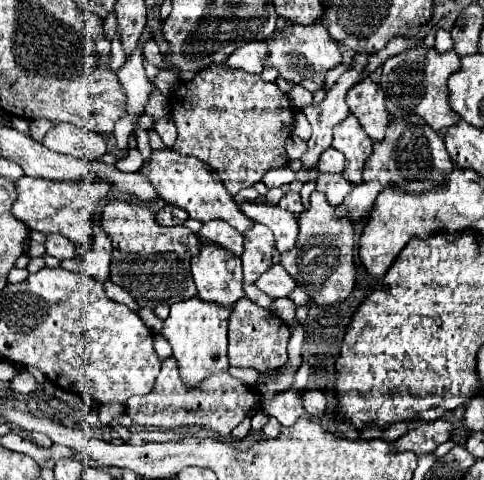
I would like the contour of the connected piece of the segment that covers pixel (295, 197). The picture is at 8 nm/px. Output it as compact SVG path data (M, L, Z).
M286 192L286 194L282 196L282 200L278 202L278 206L284 208L284 210L288 210L288 212L292 212L292 214L300 214L300 212L304 210L302 198L300 198L298 192Z

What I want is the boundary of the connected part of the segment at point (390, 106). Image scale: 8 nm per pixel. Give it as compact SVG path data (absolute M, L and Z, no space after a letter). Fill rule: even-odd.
M424 42L404 50L388 58L382 66L380 86L386 92L386 110L392 116L408 116L410 112L422 116L434 130L452 126L458 122L458 114L450 106L448 94L448 78L450 74L460 70L460 58L454 50L450 52L436 52L436 48L428 48Z

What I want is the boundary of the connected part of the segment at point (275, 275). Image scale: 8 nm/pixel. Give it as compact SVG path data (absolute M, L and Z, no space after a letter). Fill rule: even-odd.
M272 262L270 268L256 280L256 286L270 298L282 298L296 288L296 282L292 276L288 276L280 262Z

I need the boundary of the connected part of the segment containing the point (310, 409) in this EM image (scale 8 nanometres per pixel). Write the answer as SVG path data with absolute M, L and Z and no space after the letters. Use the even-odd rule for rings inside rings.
M306 388L304 392L304 408L310 416L314 418L324 418L326 412L328 412L328 400L326 400L326 394L322 390L312 390L312 388Z

